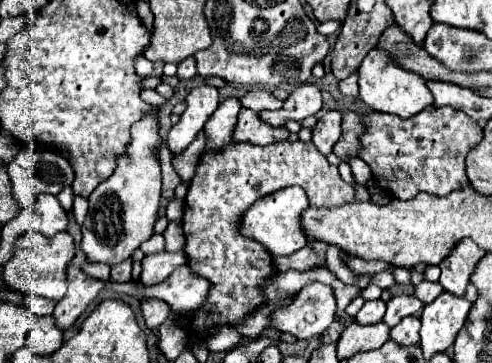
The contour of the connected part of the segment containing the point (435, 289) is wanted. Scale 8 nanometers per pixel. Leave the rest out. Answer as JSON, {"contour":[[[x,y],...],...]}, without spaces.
{"contour":[[[422,281],[420,285],[414,285],[414,295],[416,295],[416,299],[420,299],[424,305],[432,303],[440,293],[444,293],[444,289],[440,287],[440,283]]]}

